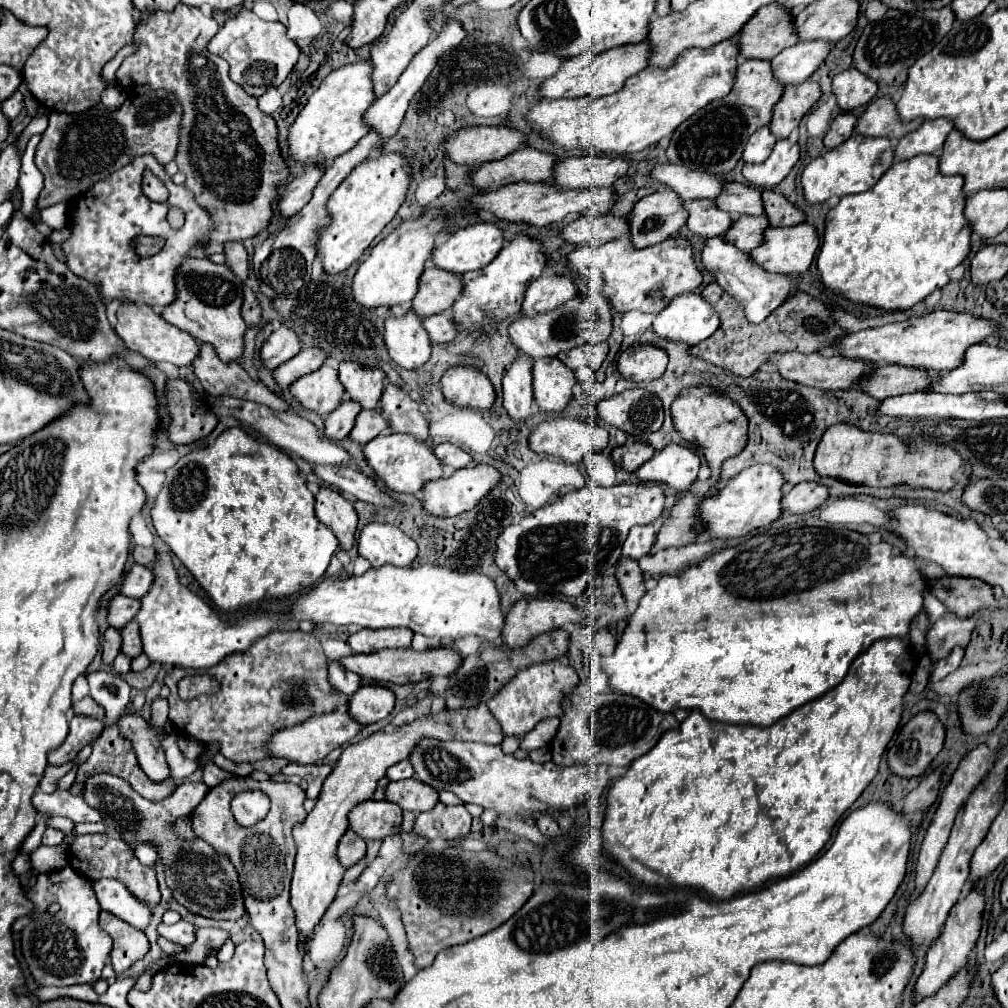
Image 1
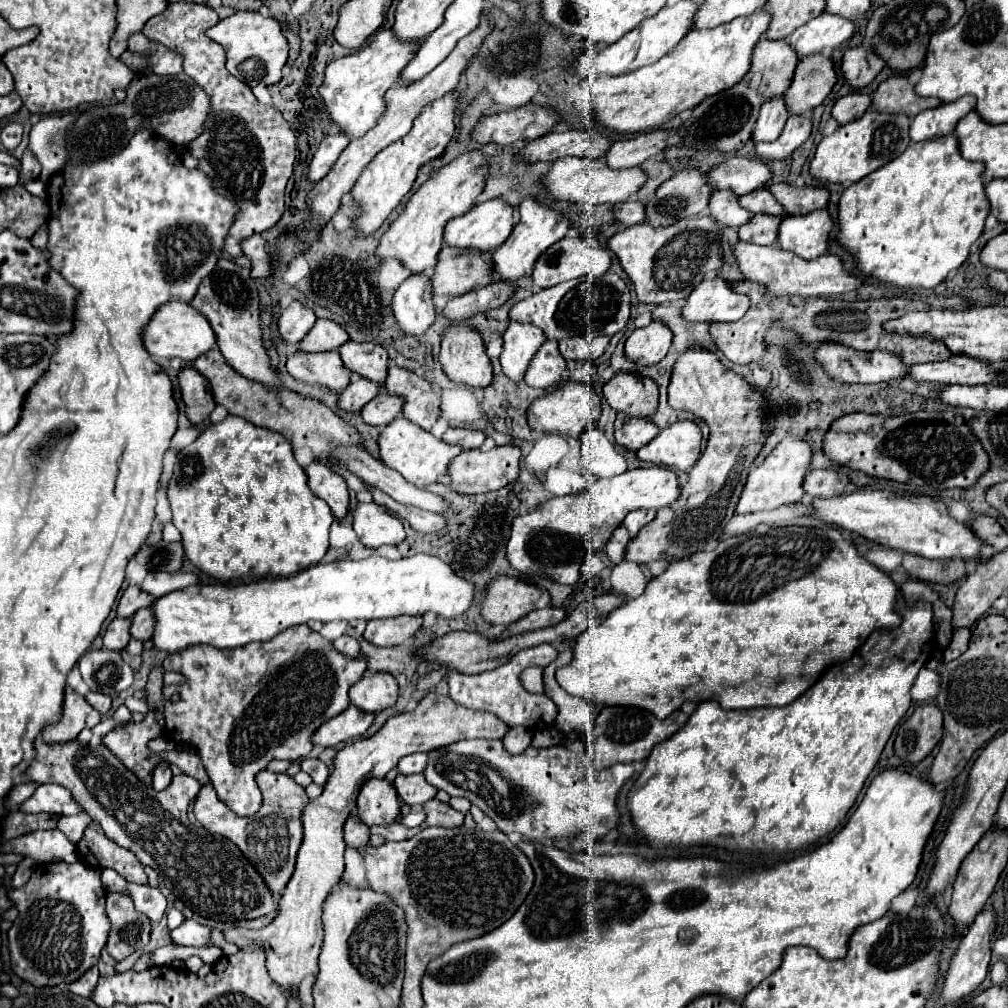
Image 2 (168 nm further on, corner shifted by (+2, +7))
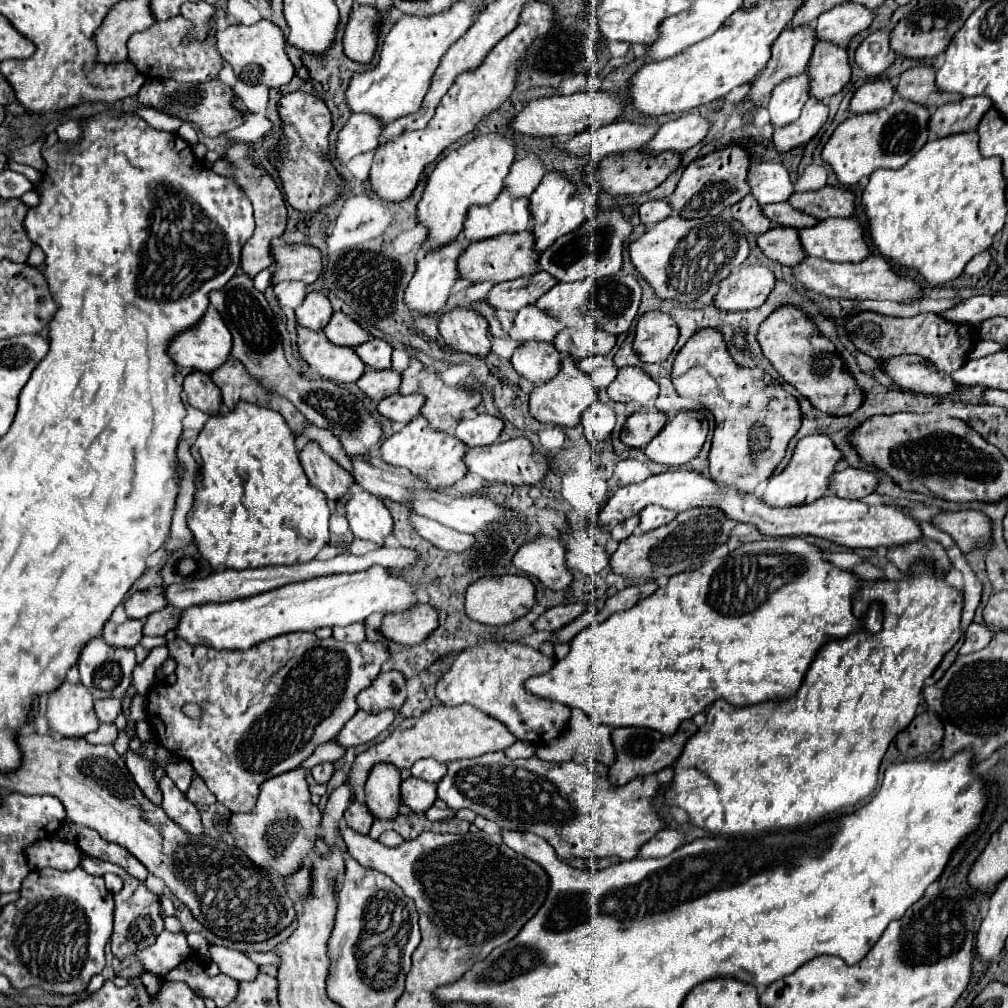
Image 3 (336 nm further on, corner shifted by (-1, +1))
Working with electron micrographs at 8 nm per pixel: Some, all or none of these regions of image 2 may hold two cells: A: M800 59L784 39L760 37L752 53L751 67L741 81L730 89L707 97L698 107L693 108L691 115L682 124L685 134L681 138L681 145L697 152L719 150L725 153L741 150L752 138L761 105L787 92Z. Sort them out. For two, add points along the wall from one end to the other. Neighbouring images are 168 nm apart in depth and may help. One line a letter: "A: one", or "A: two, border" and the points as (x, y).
A: one

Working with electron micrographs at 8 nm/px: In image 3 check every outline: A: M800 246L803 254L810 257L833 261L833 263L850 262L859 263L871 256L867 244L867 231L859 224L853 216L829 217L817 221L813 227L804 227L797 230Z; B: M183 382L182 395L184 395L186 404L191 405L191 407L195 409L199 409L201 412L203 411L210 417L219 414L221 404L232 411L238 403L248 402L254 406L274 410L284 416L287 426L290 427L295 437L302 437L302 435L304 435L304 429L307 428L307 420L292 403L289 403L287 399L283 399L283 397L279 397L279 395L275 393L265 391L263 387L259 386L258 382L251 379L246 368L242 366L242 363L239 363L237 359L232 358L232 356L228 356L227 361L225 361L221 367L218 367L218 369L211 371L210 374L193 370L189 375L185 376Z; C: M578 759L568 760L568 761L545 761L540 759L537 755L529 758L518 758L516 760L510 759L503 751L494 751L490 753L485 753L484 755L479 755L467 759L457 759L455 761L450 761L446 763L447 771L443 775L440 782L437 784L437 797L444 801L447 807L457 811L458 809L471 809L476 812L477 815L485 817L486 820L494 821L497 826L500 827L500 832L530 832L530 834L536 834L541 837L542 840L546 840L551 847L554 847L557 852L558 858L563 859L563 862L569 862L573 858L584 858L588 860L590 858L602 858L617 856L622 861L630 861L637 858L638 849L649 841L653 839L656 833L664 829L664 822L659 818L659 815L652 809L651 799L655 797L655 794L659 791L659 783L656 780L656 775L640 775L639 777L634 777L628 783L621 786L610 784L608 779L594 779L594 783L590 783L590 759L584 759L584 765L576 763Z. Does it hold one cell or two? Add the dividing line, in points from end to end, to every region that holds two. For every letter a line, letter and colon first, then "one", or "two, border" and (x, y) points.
A: one
B: two, border (210, 374), (212, 382), (220, 391), (222, 403)
C: one

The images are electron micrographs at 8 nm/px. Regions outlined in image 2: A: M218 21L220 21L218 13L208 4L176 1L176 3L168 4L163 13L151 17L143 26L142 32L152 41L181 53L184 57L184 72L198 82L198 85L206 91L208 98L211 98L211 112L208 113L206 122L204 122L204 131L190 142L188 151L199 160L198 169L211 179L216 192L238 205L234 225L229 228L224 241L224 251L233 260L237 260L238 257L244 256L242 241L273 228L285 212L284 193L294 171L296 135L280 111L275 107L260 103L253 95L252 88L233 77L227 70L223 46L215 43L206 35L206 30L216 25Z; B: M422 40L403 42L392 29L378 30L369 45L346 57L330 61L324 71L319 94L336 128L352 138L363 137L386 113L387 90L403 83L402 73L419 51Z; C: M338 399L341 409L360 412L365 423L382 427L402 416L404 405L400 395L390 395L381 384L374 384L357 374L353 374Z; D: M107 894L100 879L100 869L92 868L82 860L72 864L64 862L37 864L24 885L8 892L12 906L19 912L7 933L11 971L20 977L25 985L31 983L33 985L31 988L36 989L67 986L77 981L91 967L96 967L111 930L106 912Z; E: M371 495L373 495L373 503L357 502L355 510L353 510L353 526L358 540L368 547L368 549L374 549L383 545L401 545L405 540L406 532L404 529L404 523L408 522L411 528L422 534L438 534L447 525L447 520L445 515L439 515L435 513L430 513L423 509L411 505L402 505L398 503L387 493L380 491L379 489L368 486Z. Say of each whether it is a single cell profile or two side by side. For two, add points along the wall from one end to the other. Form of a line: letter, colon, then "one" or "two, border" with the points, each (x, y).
A: one
B: one
C: two, border (383, 389), (369, 400), (360, 411)
D: one
E: two, border (374, 502), (385, 507), (401, 520)

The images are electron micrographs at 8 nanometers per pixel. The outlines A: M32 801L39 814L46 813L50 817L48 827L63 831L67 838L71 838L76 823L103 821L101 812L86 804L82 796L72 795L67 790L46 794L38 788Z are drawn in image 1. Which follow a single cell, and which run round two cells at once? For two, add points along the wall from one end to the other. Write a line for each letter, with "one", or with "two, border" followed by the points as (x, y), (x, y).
A: two, border (50, 817), (53, 815), (63, 815), (75, 823)

